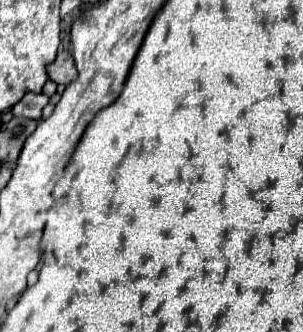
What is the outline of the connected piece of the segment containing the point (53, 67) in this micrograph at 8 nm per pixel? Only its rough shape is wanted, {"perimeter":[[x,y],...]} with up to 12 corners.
{"perimeter":[[59,52],[47,66],[55,84],[69,84],[77,78],[71,52]]}

